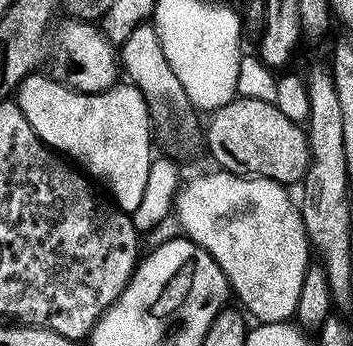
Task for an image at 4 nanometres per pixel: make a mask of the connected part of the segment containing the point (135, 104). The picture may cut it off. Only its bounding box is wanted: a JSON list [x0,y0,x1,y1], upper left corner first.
[17,73,153,215]

